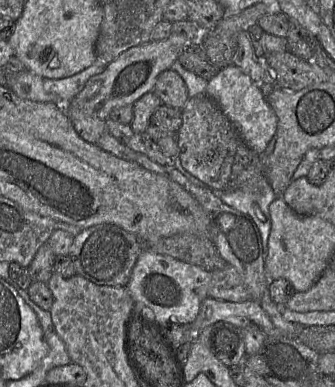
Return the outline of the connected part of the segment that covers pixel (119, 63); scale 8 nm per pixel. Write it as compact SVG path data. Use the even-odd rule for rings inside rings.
M172 33L165 40L150 41L129 48L108 63L102 73L91 77L69 102L69 108L107 118L113 109L134 104L144 94L153 91L160 73L171 69L182 50L191 42L190 39Z

